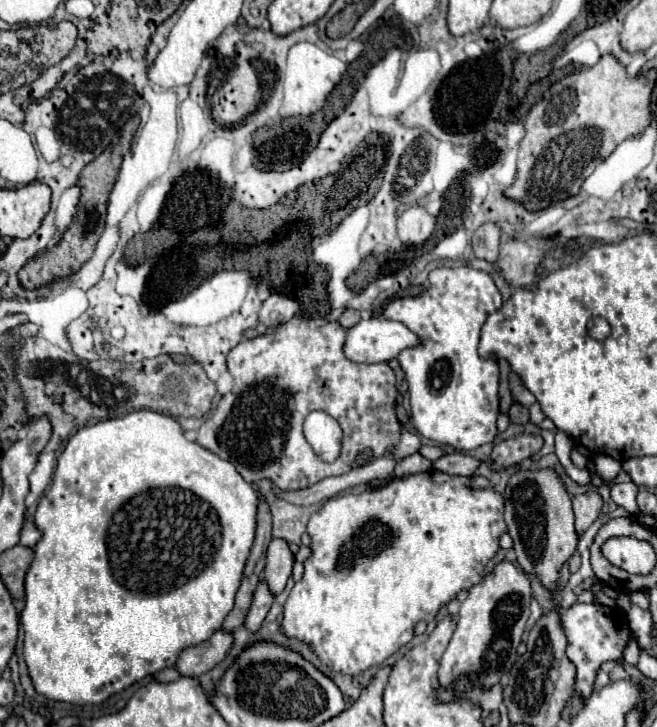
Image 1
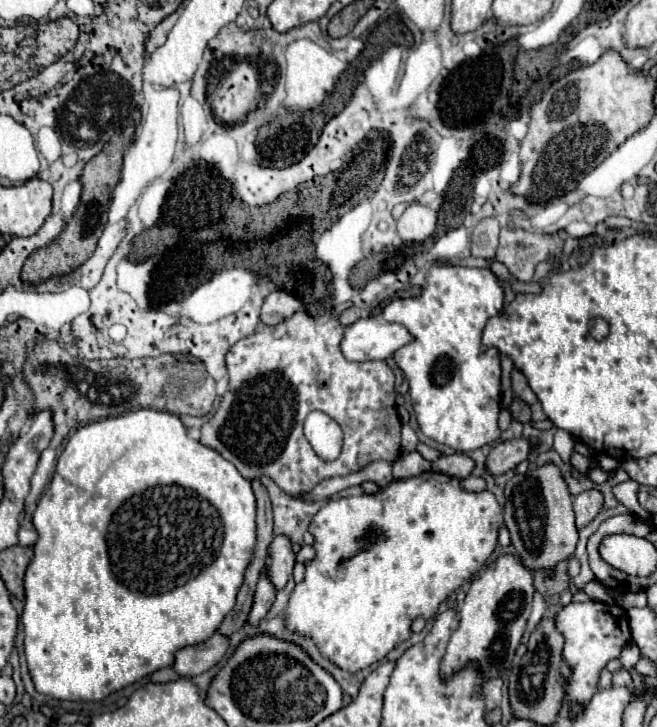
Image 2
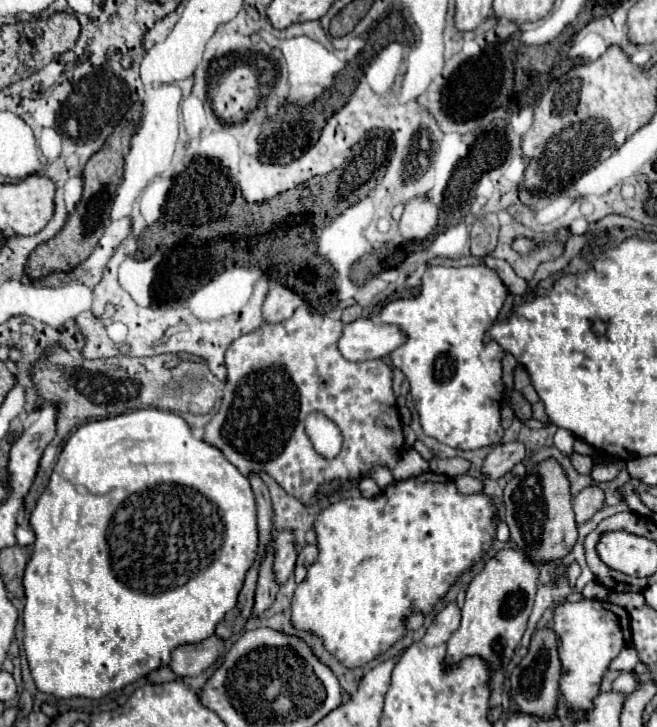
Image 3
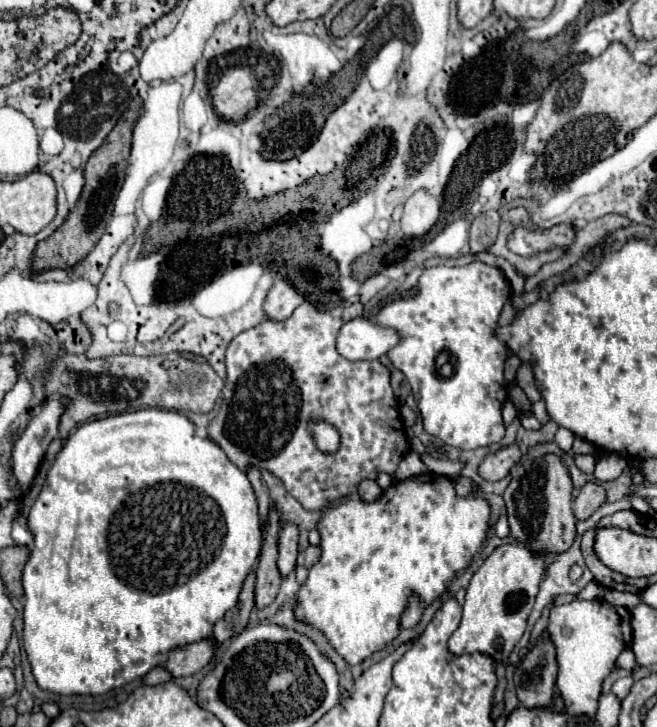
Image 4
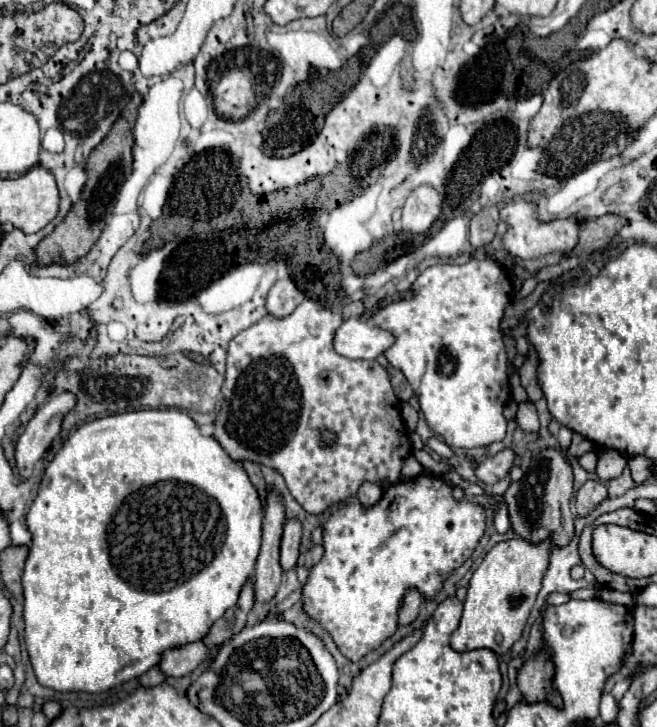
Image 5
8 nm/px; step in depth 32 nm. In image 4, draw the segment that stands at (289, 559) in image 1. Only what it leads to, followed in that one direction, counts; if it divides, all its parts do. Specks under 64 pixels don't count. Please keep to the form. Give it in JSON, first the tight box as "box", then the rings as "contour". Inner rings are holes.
{"box":[278,524,298,578],"contour":[[[286,524],[278,534],[278,572],[282,578],[286,578],[294,566],[298,556],[298,528],[294,524]]]}

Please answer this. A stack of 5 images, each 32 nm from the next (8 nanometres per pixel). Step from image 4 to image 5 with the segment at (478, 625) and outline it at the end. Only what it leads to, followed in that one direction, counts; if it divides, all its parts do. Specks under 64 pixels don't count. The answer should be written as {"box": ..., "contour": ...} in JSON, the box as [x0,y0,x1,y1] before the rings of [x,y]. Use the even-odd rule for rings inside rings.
{"box":[450,538,550,658],"contour":[[[520,538],[496,544],[486,554],[484,562],[478,566],[468,584],[462,620],[450,638],[452,650],[466,652],[486,648],[494,652],[498,658],[504,658],[510,652],[512,644],[522,636],[524,624],[534,606],[542,578],[548,570],[548,556],[550,556],[548,540],[538,546],[528,544],[526,540]]]}

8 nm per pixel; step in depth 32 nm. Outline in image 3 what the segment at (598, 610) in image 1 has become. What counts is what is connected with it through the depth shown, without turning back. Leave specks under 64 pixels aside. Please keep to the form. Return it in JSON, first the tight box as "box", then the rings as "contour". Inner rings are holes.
{"box":[552,600,632,710],"contour":[[[580,600],[560,604],[552,618],[552,628],[560,636],[560,660],[564,664],[564,676],[560,690],[570,708],[588,710],[596,692],[600,692],[600,680],[608,670],[608,664],[620,654],[620,650],[632,644],[632,632],[628,622],[620,622],[606,602]]]}

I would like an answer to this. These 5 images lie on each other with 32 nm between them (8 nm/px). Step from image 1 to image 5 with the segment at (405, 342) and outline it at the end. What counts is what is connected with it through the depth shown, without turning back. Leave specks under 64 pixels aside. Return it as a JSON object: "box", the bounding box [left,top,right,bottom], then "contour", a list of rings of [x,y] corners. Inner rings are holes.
{"box":[334,318,392,360],"contour":[[[350,318],[342,322],[334,338],[336,352],[350,360],[374,360],[384,354],[392,344],[392,332],[360,318]]]}

